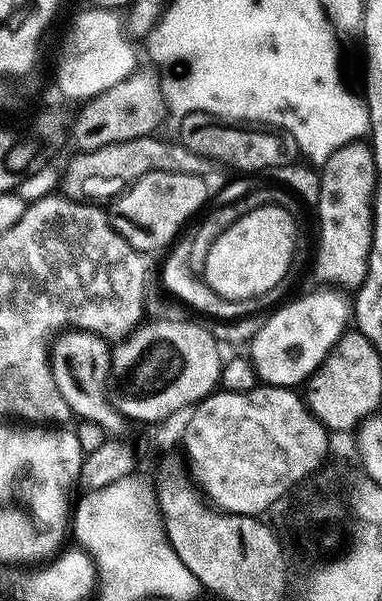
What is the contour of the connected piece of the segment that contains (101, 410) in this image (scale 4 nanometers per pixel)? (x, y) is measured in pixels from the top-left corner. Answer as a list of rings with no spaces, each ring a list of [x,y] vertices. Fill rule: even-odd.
[[[73,329],[60,334],[53,343],[50,371],[71,415],[98,424],[107,435],[122,436],[128,425],[127,419],[118,411],[112,398],[110,402],[110,394],[106,391],[106,385],[112,382],[111,357],[112,346],[107,339],[99,334],[89,334],[87,330]]]

